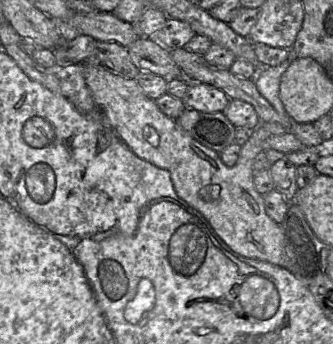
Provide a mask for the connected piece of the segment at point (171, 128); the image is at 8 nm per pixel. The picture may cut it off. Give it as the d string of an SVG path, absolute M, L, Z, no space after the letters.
M93 60L84 64L84 77L92 97L102 111L108 126L129 149L144 161L170 172L174 190L178 197L191 205L199 217L203 218L212 231L235 253L242 257L265 261L283 268L288 267L286 241L280 224L266 213L263 195L254 186L254 160L260 152L265 152L265 141L271 136L265 124L252 131L249 140L241 147L238 162L233 167L226 166L217 153L182 129L178 123L166 116L154 100L148 97L134 79L112 73Z

